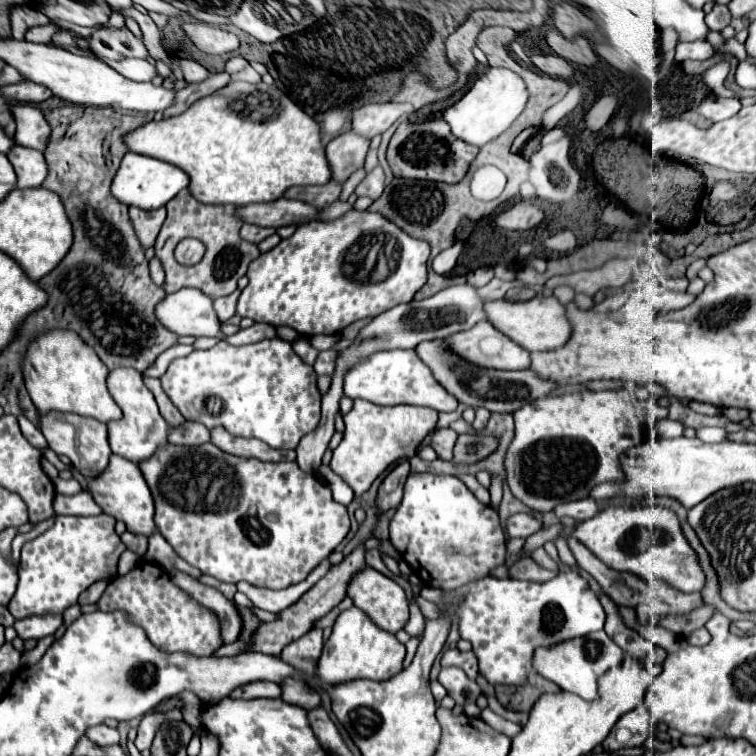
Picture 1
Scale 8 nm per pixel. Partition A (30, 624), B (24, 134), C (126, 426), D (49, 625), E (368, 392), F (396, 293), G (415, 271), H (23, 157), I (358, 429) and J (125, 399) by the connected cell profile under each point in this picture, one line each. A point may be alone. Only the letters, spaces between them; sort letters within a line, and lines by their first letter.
A D
B
C J
E
F G
H
I

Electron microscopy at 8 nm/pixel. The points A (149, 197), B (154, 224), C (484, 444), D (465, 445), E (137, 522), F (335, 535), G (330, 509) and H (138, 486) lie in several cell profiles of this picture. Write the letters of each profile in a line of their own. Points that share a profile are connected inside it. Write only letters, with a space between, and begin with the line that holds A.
A
B
C D
E H
F G

